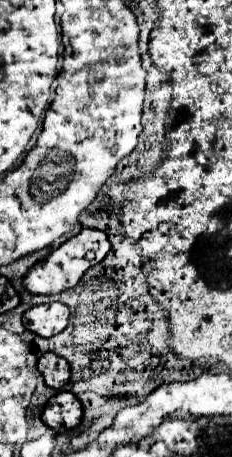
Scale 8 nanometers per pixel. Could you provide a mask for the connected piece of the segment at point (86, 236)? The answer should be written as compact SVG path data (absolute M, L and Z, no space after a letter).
M83 228L77 236L61 244L57 250L53 250L45 260L37 262L23 278L23 288L29 290L29 294L59 294L63 290L69 290L77 286L81 276L95 264L99 264L107 252L111 250L111 244L107 240L105 232Z

